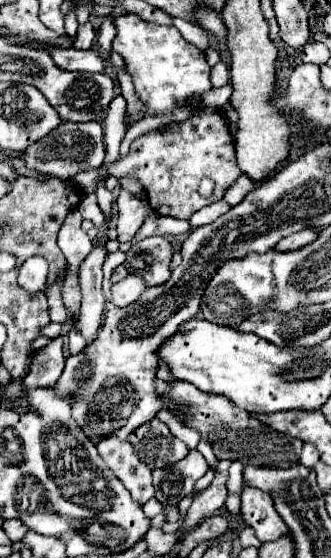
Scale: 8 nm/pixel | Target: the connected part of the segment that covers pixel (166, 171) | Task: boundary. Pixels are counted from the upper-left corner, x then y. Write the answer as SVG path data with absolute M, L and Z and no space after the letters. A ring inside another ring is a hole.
M200 105L192 109L186 121L180 123L180 129L164 131L164 133L150 131L146 135L140 135L132 143L130 153L114 161L106 169L106 175L136 177L146 187L148 203L154 211L158 211L164 217L190 219L204 205L220 201L224 193L242 175L242 171L236 165L234 137L230 135L230 127L224 119L222 109ZM204 177L210 177L216 183L214 195L210 199L202 199L198 195L198 185ZM160 207L166 207L166 209L160 209Z

